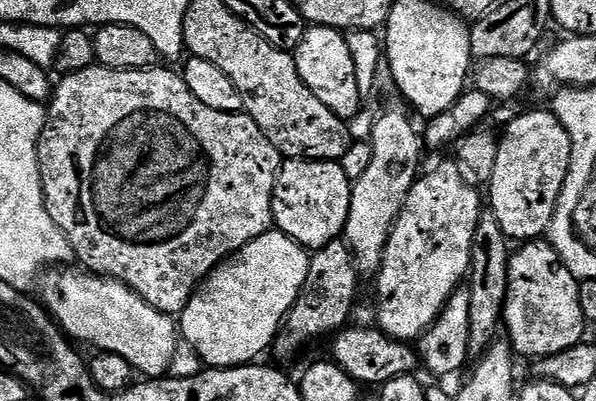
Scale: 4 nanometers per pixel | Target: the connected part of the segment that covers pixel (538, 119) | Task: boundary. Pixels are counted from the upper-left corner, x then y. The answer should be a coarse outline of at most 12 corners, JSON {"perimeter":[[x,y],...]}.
{"perimeter":[[551,109],[500,138],[486,194],[509,240],[557,217],[572,141]]}

